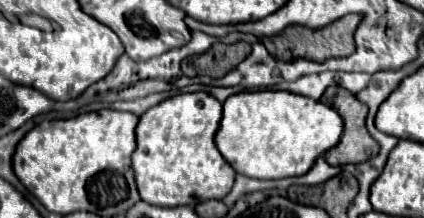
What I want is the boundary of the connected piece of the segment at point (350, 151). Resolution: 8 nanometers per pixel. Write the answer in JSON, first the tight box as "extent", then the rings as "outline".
{"extent":[324,87,378,165],"outline":[[[334,87],[332,93],[334,97],[330,105],[342,117],[344,131],[342,131],[342,141],[338,141],[334,149],[328,149],[324,153],[324,159],[330,165],[368,161],[378,153],[378,143],[368,135],[364,125],[366,113],[368,113],[366,105],[360,103],[354,93],[342,87]]]}

